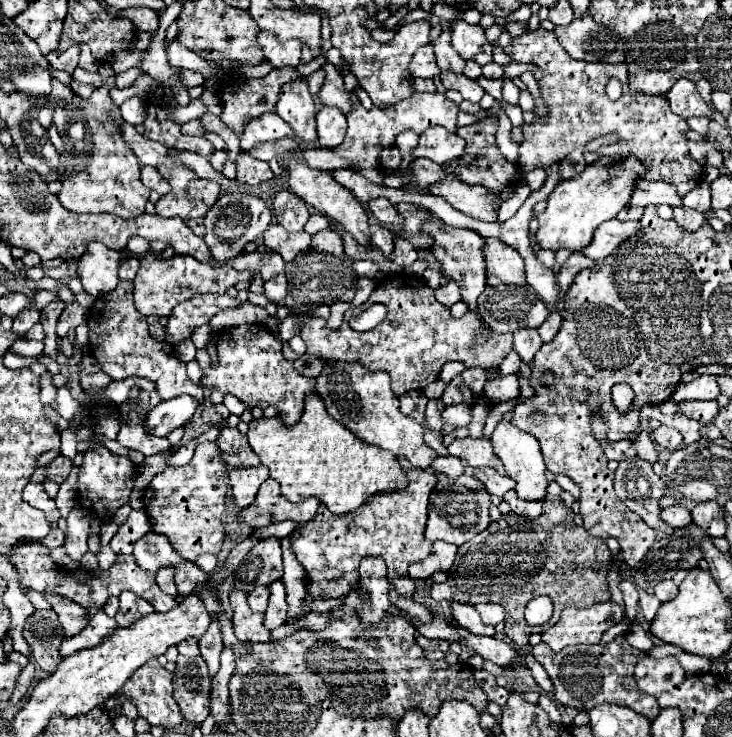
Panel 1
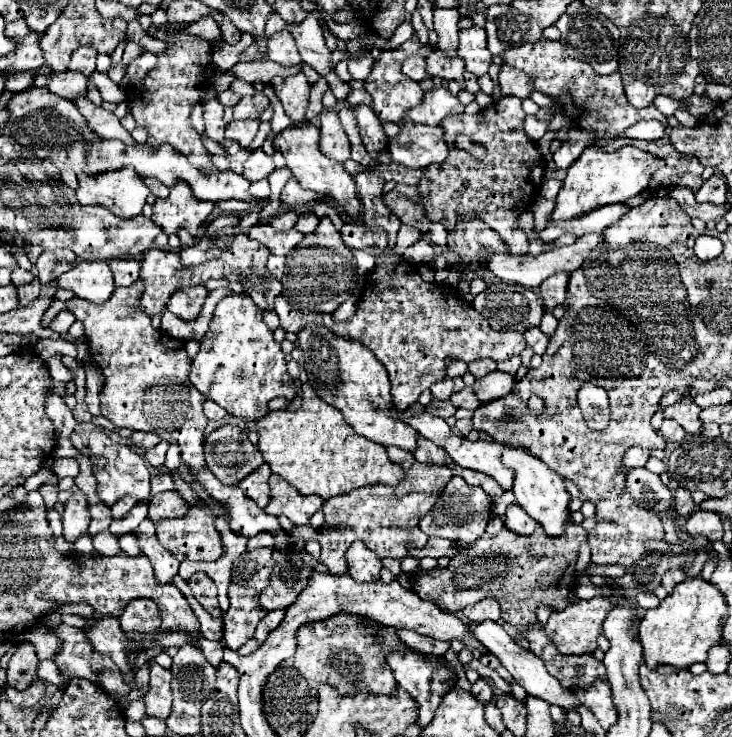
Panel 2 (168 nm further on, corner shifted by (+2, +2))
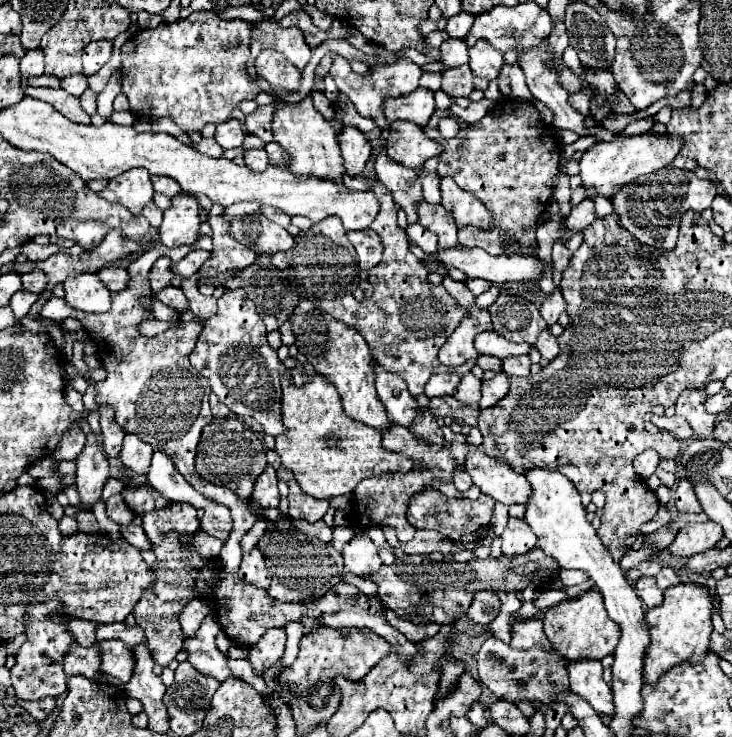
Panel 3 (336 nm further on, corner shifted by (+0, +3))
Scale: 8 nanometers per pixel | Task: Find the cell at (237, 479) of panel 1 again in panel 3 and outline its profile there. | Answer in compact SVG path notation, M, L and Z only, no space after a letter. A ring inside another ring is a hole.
M267 467L259 475L255 489L253 489L253 499L259 501L263 507L279 507L281 495L277 489L277 473L273 467Z

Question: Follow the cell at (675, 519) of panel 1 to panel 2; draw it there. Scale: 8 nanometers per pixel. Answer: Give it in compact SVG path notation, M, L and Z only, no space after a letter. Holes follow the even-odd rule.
M679 488L679 490L675 492L675 510L677 510L677 514L679 514L679 516L689 516L689 514L693 512L693 508L695 508L695 502L691 500L689 490Z

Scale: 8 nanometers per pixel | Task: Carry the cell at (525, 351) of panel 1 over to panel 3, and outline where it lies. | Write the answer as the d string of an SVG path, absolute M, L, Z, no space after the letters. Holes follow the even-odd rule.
M545 329L545 331L541 331L541 333L539 333L539 339L537 339L535 347L539 349L541 357L543 357L543 359L547 359L547 361L553 361L553 359L559 355L557 339L551 335L551 331L549 331L549 329Z

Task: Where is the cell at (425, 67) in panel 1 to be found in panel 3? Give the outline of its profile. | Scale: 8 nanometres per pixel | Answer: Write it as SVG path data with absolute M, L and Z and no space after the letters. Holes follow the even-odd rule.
M335 55L335 63L333 63L333 67L331 67L329 73L333 75L333 79L335 79L335 83L337 83L337 89L339 89L341 93L345 93L345 95L353 101L355 109L359 111L359 115L373 119L381 129L389 129L391 123L389 123L389 121L385 119L385 115L383 115L383 101L385 101L387 97L401 97L401 95L413 93L413 91L419 87L421 67L415 65L415 63L409 61L409 59L399 59L399 61L391 63L391 65L379 63L379 65L371 67L371 69L367 71L367 75L357 75L357 73L353 73L353 69L351 69L351 65L349 65L349 61L347 61L345 57Z

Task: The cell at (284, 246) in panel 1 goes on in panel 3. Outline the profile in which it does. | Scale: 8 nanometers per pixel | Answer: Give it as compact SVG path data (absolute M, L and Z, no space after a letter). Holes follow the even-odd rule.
M263 213L245 215L229 223L229 235L255 251L257 255L275 255L279 251L289 251L293 247L293 237L279 225L267 221Z

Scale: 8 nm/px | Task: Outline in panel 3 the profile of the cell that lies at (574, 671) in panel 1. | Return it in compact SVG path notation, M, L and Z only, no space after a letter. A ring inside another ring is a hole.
M521 619L511 625L511 647L515 649L531 649L531 647L551 647L551 641L543 633L543 621L535 619Z

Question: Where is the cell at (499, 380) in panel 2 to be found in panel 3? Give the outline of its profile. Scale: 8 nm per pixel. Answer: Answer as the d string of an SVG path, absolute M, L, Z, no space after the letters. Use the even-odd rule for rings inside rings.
M497 373L491 381L483 381L483 387L481 387L481 401L479 405L485 409L485 407L493 407L497 401L501 401L509 391L509 377L505 373Z

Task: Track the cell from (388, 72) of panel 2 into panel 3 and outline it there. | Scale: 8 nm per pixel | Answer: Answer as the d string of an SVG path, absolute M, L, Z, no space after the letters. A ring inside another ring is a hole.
M417 89L415 93L409 93L399 99L387 99L385 101L385 117L387 121L411 121L419 127L425 127L429 117L435 113L435 97L429 89Z

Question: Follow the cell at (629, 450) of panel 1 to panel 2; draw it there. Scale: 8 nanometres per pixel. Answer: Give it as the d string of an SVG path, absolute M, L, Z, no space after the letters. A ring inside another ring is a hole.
M631 446L631 448L629 448L629 450L625 450L625 454L623 454L623 466L625 466L625 468L645 466L647 458L649 458L649 450L645 450L645 448L635 448L635 446Z

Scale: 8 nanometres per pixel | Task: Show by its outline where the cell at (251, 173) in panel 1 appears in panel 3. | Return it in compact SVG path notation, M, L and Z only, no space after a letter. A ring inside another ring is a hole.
M247 149L245 151L245 165L253 171L267 169L267 151L265 149Z

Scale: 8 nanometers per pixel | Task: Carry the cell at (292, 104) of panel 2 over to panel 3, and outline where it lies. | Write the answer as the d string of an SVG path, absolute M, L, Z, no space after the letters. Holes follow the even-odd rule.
M265 49L259 53L257 61L257 75L265 79L271 85L281 85L285 89L297 89L301 81L301 73L293 69L291 61L287 61L281 53L275 53L273 49Z

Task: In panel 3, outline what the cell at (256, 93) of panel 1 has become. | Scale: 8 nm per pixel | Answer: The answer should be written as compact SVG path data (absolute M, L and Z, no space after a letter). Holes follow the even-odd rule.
M263 105L253 115L247 115L247 127L253 135L261 137L265 143L273 141L273 129L271 129L271 117L273 117L275 105Z

